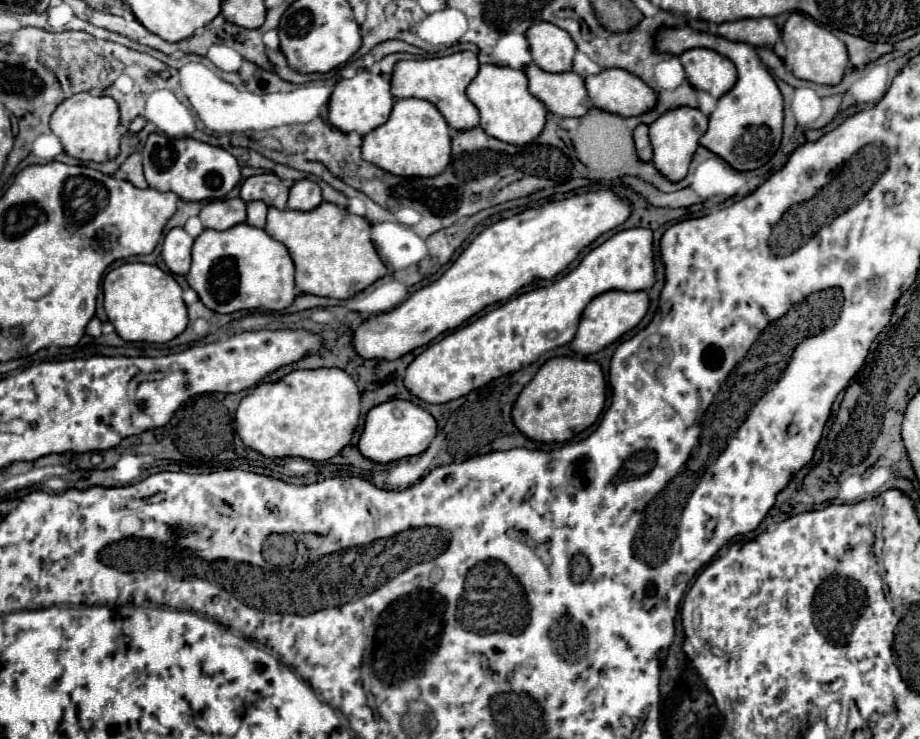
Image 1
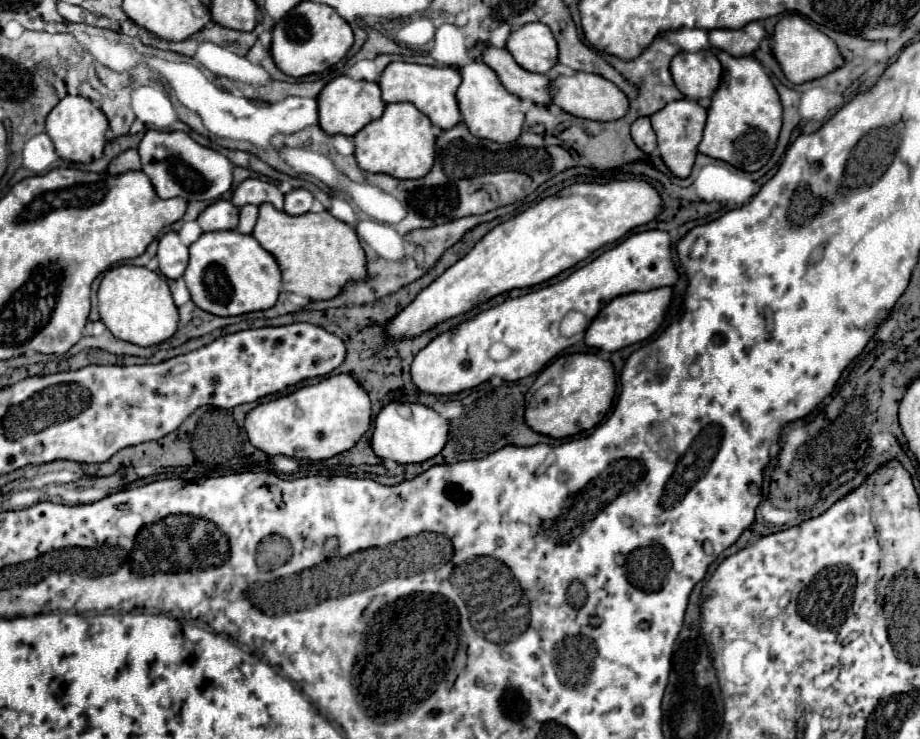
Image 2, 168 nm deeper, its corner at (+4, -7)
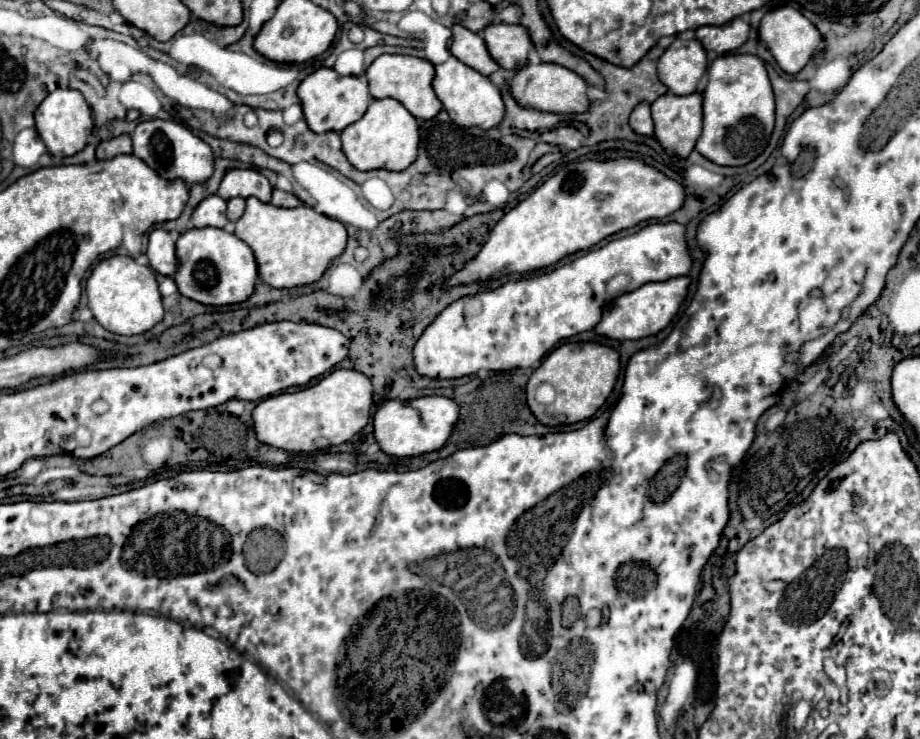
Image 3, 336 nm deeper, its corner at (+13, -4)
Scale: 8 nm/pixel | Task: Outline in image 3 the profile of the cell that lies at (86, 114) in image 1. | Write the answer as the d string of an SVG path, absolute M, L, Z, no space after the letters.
M56 88L46 96L46 100L36 110L36 130L52 156L58 156L58 158L74 156L88 144L88 136L94 130L92 110L78 90Z

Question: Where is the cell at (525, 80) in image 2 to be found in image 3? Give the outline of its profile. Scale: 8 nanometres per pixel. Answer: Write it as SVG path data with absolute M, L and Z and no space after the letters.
M460 24L452 26L450 52L458 60L462 60L464 64L468 64L470 68L478 70L484 76L490 76L492 72L502 72L500 64L496 64L496 60L488 54L488 48L486 48L482 36L470 32L468 28L464 28Z

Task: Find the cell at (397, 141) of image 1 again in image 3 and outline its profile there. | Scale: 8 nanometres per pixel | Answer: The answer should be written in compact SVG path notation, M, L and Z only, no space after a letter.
M382 98L372 100L366 114L346 126L342 132L342 152L346 154L348 162L358 170L406 170L418 156L418 144L420 144L420 130L416 118L394 98Z

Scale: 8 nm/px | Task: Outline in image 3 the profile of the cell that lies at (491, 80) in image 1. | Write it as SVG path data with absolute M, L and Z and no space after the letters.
M450 56L444 64L436 66L436 76L432 86L444 110L448 112L452 122L456 122L458 126L476 126L482 130L490 130L490 128L496 128L506 114L500 90L486 76L472 70L470 66L460 62L456 56Z

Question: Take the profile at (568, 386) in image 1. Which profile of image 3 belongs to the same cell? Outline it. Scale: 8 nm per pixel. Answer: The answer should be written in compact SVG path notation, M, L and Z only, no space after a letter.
M566 342L556 350L552 350L530 376L526 384L528 408L536 416L536 420L544 426L560 426L588 420L610 396L618 372L620 372L620 356L616 350L596 342L578 342L578 344Z

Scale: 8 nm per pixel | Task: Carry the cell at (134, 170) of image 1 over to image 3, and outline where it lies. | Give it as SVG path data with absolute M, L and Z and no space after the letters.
M126 134L106 140L106 142L100 142L96 148L98 160L112 160L120 154L132 154L132 142L130 142L130 136L126 136Z

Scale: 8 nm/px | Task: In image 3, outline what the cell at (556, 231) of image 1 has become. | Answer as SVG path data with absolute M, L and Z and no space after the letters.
M640 160L570 162L498 220L480 252L452 274L452 282L472 284L508 274L536 272L574 252L588 250L620 230L652 218L664 218L676 212L682 202L684 188Z

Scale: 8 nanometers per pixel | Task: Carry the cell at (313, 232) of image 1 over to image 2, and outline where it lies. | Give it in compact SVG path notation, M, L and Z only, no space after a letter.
M261 203L259 219L251 235L275 257L281 269L281 291L289 291L313 301L331 299L341 293L349 279L361 279L367 273L365 253L355 229L329 215L329 211L293 217L285 211L273 209L269 203Z

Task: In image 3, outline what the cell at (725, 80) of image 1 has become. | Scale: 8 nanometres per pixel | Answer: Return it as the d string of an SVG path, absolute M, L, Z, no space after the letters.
M676 40L666 48L658 62L658 78L672 94L696 92L698 80L706 72L706 50L696 40Z

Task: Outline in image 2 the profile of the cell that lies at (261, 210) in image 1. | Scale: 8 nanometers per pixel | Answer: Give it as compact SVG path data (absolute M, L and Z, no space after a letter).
M243 205L241 207L241 213L239 213L239 225L237 225L237 231L239 233L251 233L255 223L257 223L257 217L259 217L259 211L255 205Z

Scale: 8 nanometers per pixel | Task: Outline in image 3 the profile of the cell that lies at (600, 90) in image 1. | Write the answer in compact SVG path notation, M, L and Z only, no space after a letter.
M544 62L538 66L526 64L518 72L514 72L510 80L510 90L520 106L526 106L526 108L530 106L544 112L576 114L576 112L588 110L592 104L592 100L588 98L588 90L590 90L588 82L584 82L584 78L580 78L578 74L572 74L572 70L556 64L544 64Z

